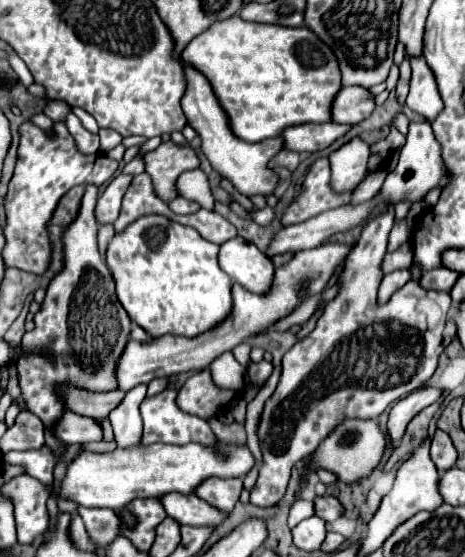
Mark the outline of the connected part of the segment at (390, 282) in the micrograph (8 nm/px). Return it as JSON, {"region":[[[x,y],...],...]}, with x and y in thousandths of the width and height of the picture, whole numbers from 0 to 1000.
{"region":[[[849,485],[841,492],[828,492],[819,510],[815,510],[815,524],[811,524],[811,546],[828,546],[841,528],[862,517],[867,510],[880,506],[880,485]]]}

